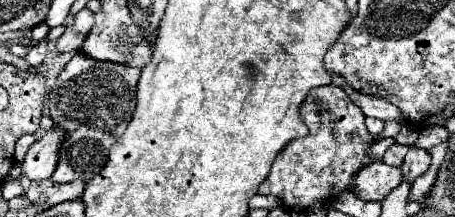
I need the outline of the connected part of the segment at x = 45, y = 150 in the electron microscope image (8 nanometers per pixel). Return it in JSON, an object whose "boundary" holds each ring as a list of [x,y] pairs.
{"boundary":[[[53,125],[43,139],[39,139],[25,155],[23,161],[23,175],[31,181],[43,181],[49,179],[55,171],[55,165],[59,163],[59,145],[63,145],[63,141],[67,139],[67,133],[63,133],[63,129],[57,129],[57,125]]]}

